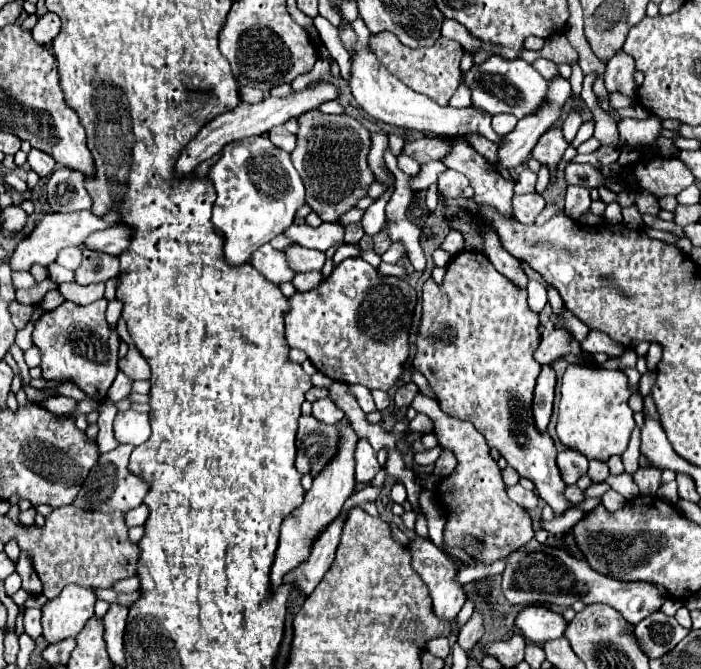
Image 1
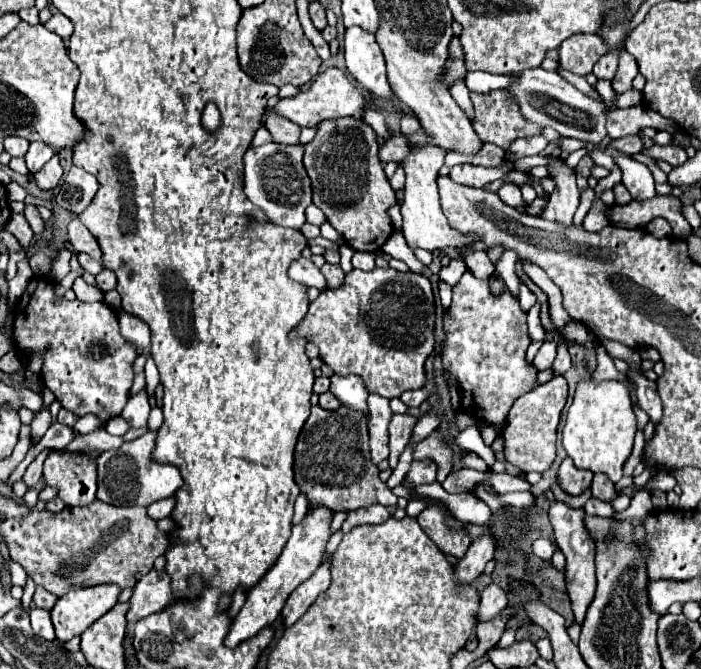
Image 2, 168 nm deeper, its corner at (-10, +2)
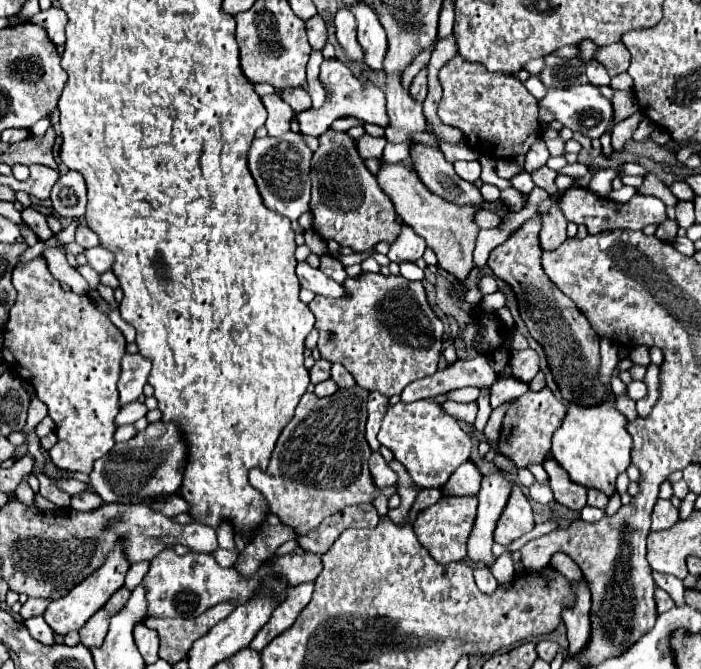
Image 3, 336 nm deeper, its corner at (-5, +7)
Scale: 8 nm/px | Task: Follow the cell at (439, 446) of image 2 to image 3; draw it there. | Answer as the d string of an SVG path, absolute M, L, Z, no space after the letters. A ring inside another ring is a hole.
M417 400L411 404L397 402L389 406L381 422L379 442L393 452L395 460L407 468L413 482L421 488L445 486L449 476L471 456L471 436L463 432L459 422L435 400Z

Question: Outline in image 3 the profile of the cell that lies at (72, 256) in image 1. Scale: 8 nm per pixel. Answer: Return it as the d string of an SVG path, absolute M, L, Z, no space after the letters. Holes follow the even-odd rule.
M103 246L89 248L89 250L85 252L85 256L87 256L87 260L89 260L89 266L91 266L95 272L99 272L99 274L109 272L111 266L113 266L113 252L105 250Z

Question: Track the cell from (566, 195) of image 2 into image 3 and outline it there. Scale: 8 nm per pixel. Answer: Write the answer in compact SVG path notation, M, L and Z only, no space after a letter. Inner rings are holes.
M559 194L553 196L553 208L549 214L543 214L543 228L541 228L541 248L543 250L553 250L559 248L567 236L565 236L565 228L567 228L567 220L559 210Z

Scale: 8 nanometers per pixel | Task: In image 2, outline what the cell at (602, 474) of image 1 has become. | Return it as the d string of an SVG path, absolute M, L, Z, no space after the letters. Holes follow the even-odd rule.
M596 473L594 475L594 481L592 481L592 495L594 497L598 497L598 499L602 499L602 501L612 501L614 497L616 497L616 489L614 489L614 483L604 475L604 473Z

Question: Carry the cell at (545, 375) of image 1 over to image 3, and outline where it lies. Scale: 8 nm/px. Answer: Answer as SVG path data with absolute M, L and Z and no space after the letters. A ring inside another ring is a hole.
M543 388L539 392L531 392L531 390L525 392L511 404L511 408L505 414L499 436L501 452L507 458L511 458L517 464L517 468L525 468L529 464L541 464L551 448L551 436L561 426L565 414L567 414L567 406L549 388Z

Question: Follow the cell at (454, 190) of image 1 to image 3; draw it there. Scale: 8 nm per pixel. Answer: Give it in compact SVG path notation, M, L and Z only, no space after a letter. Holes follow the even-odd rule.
M473 160L473 162L455 162L453 166L455 166L455 172L457 172L463 180L467 180L467 182L479 180L481 164L479 164L477 160Z

